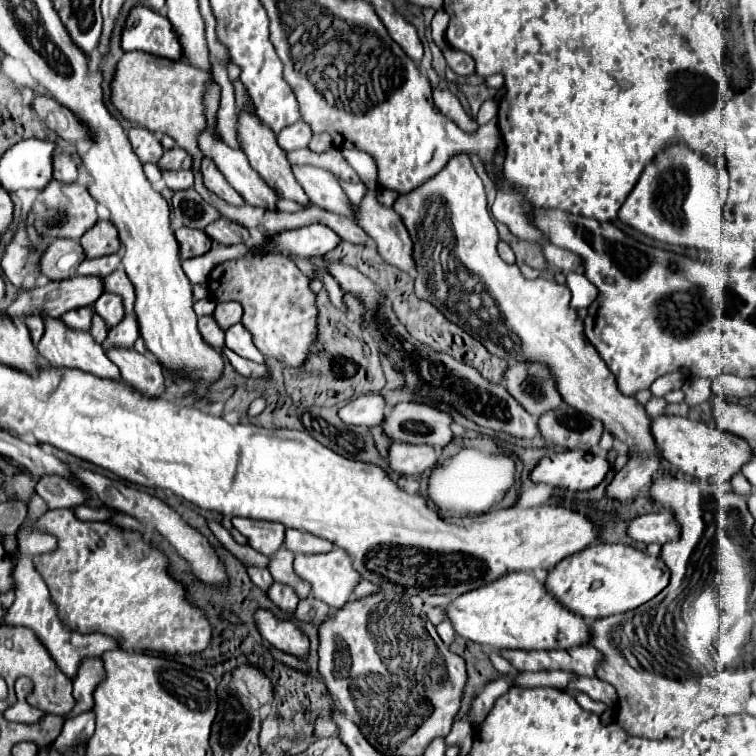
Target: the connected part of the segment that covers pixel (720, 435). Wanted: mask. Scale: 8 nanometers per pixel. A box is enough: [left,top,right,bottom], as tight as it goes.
[651,414,751,482]

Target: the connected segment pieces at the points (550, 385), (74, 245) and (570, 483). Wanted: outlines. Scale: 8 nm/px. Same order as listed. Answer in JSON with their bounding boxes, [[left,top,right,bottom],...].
[[503,362,563,418],[41,240,84,280],[529,450,609,492]]

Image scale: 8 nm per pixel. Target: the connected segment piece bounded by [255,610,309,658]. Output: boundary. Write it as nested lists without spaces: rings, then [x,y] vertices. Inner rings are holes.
[[[259,610],[255,612],[255,620],[257,620],[257,628],[261,632],[261,636],[275,646],[277,650],[283,650],[287,654],[295,654],[305,658],[307,650],[309,650],[309,640],[305,634],[301,634],[297,630],[297,626],[293,622],[283,622],[277,620],[271,612],[267,610]]]

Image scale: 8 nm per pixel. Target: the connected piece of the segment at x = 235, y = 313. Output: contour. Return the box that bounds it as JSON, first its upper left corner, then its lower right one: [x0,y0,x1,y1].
[213,302,243,330]

